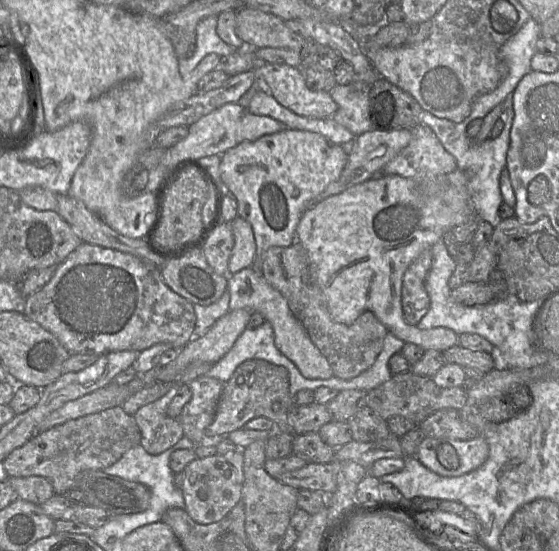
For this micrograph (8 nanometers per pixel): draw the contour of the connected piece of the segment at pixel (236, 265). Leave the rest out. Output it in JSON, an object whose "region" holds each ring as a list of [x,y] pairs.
{"region":[[[236,216],[230,222],[230,227],[233,232],[234,245],[229,257],[227,275],[250,267],[256,251],[253,230],[248,221]]]}

